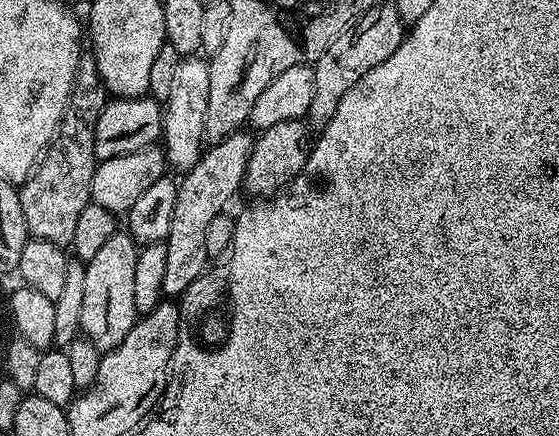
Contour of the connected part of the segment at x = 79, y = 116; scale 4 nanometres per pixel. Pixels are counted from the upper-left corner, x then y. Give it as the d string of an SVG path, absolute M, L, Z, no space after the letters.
M81 51L74 86L45 141L44 153L16 184L25 237L37 244L52 247L61 254L75 245L82 206L93 199L92 183L98 161L92 156L92 131L94 118L98 118L98 110L106 102L104 89L96 69L96 59L92 57L91 51Z

